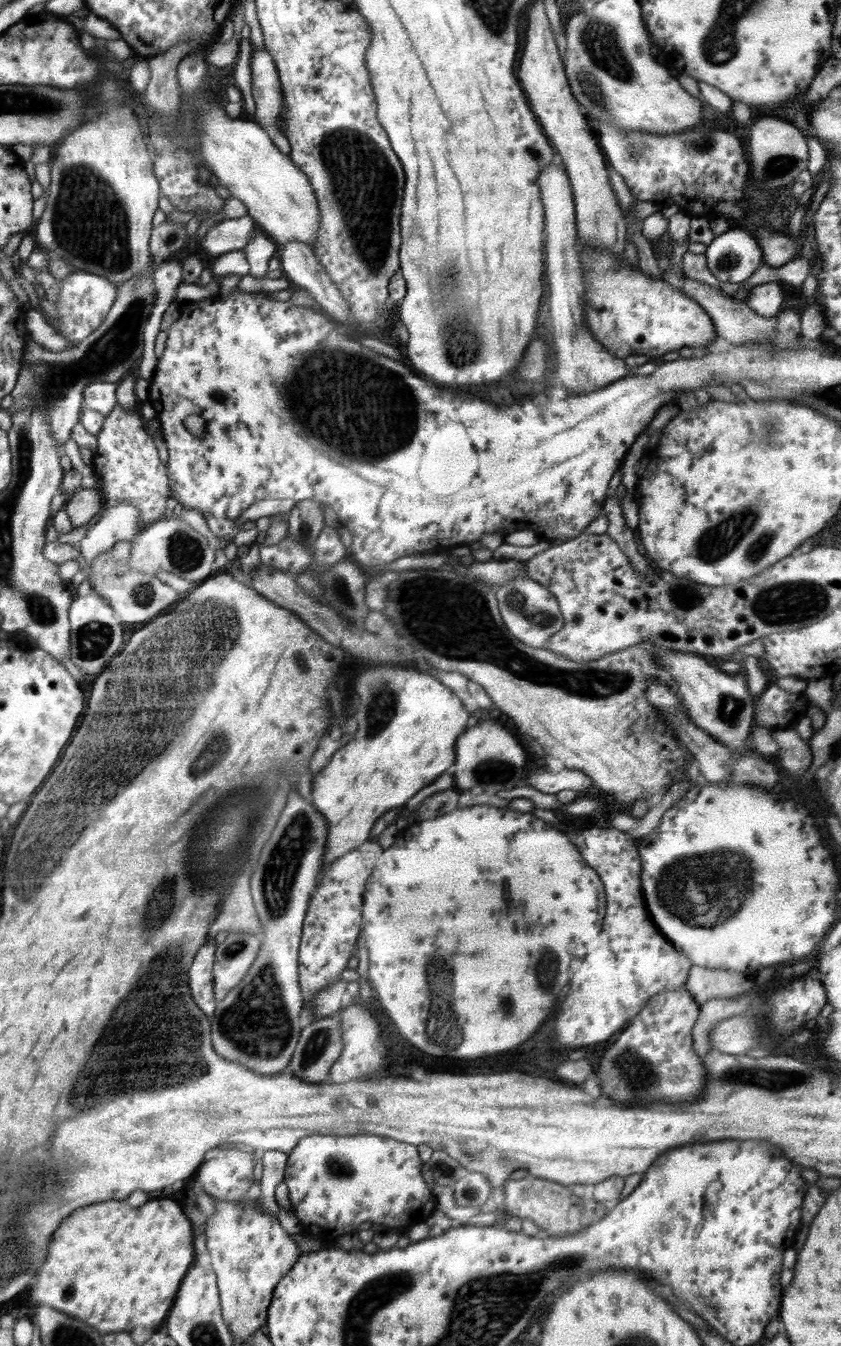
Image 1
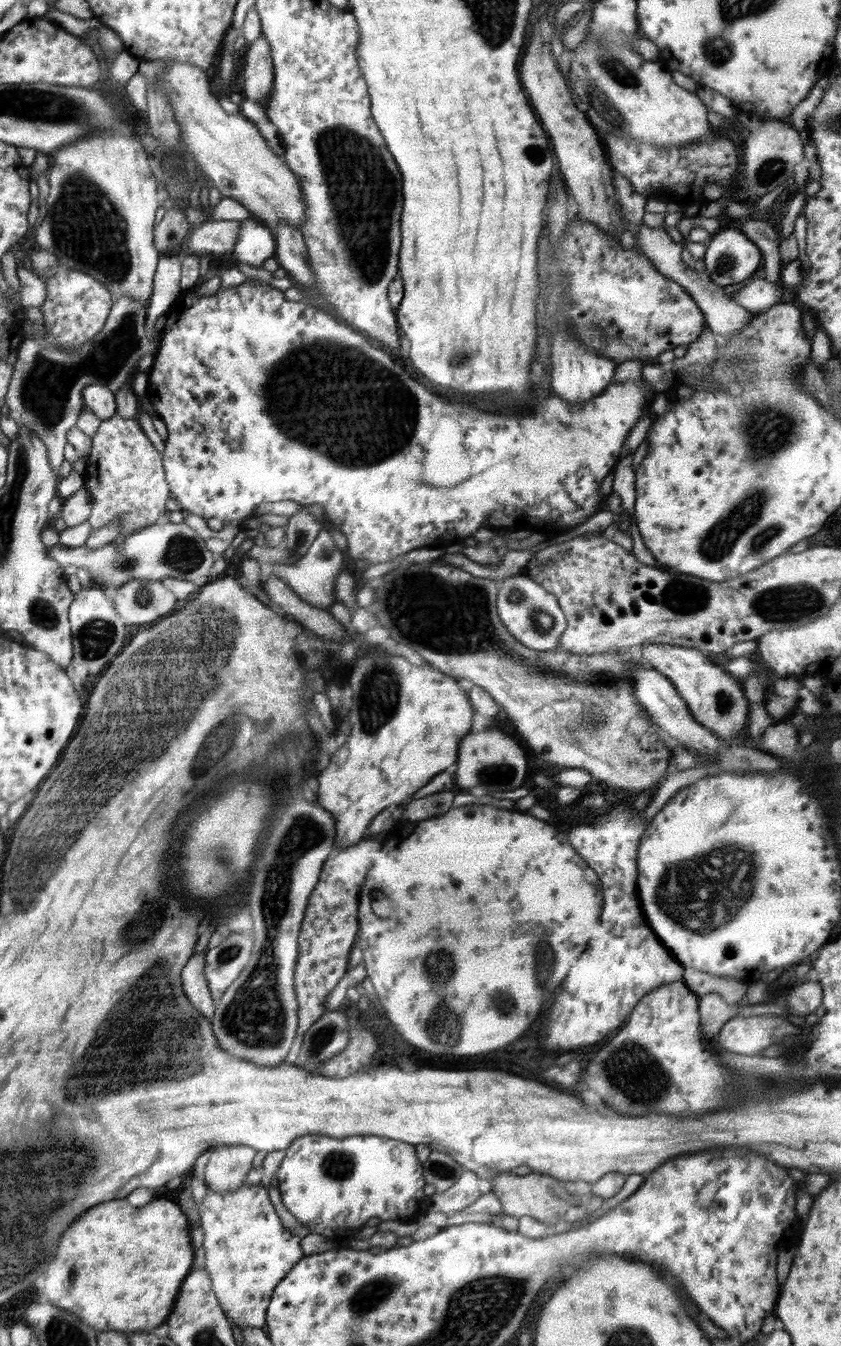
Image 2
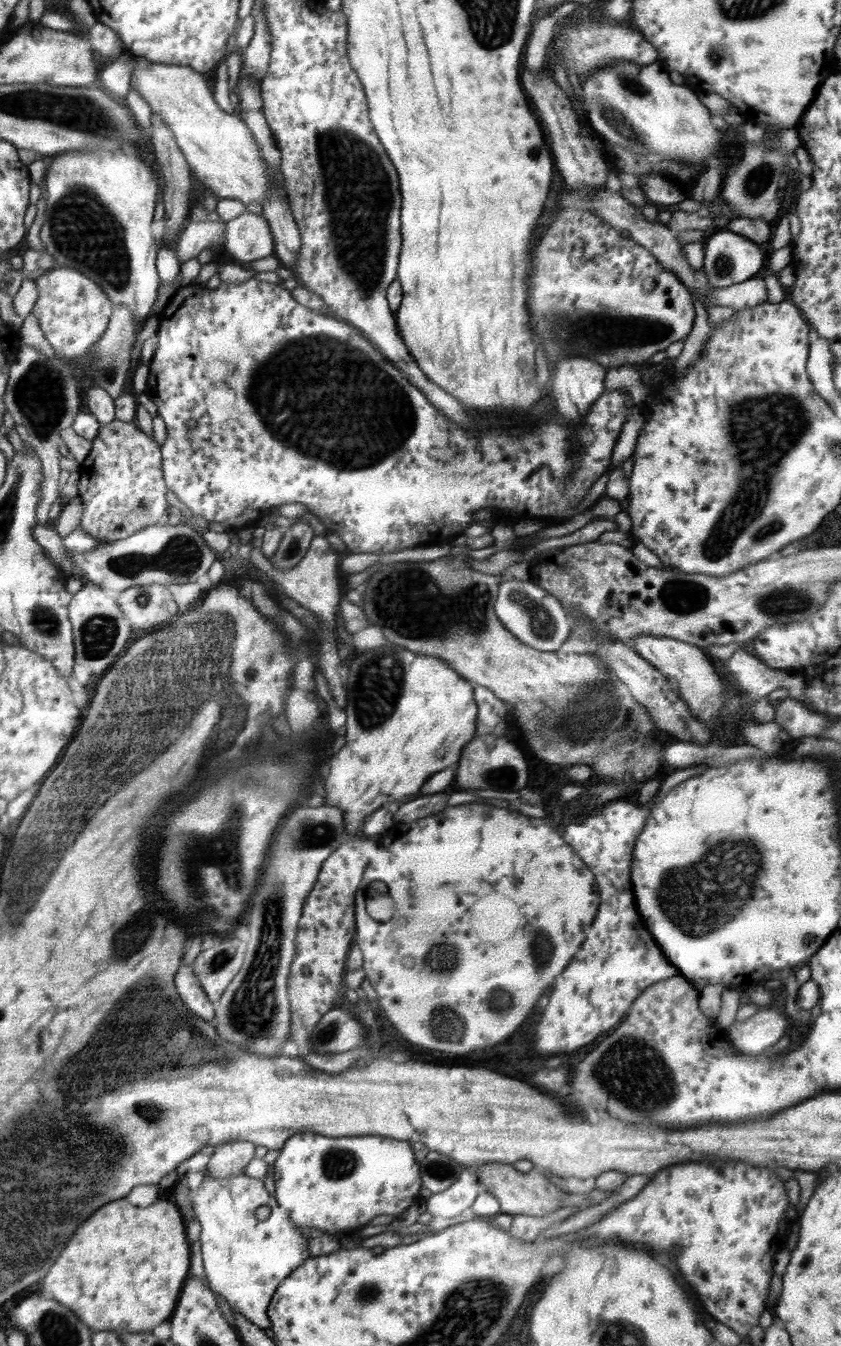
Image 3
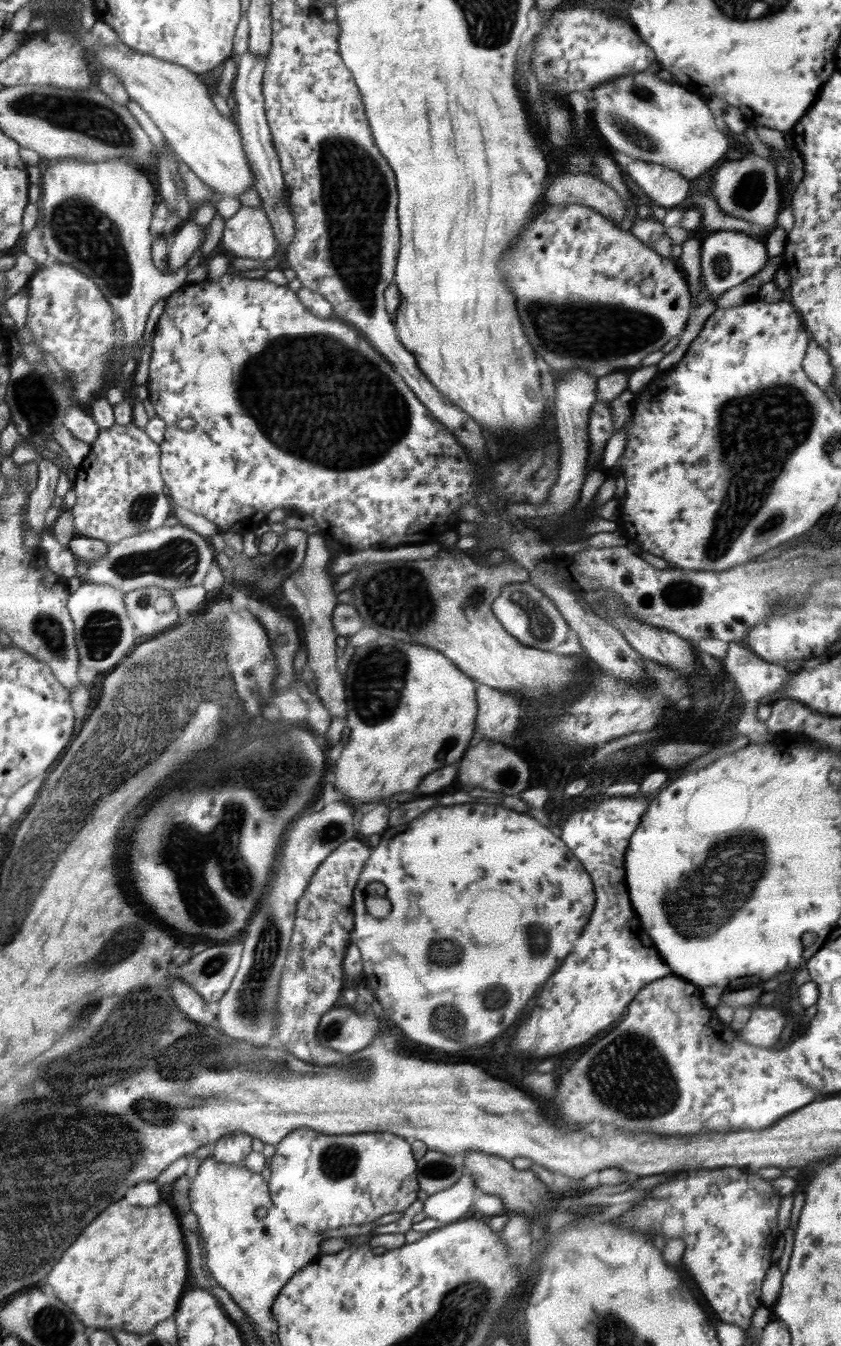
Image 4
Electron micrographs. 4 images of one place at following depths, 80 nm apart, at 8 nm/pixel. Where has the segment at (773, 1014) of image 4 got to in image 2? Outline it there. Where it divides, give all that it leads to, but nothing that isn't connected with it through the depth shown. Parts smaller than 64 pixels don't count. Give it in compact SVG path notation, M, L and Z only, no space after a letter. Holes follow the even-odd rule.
M737 1015L730 1018L720 1029L718 1044L727 1052L746 1056L760 1056L767 1052L768 1048L774 1046L778 1040L782 1040L784 1036L794 1036L794 1034L798 1034L796 1028L790 1022L786 1022L784 1017L780 1018L780 1015L772 1016L772 1018L766 1018L766 1016L744 1016L742 1018L742 1016Z

